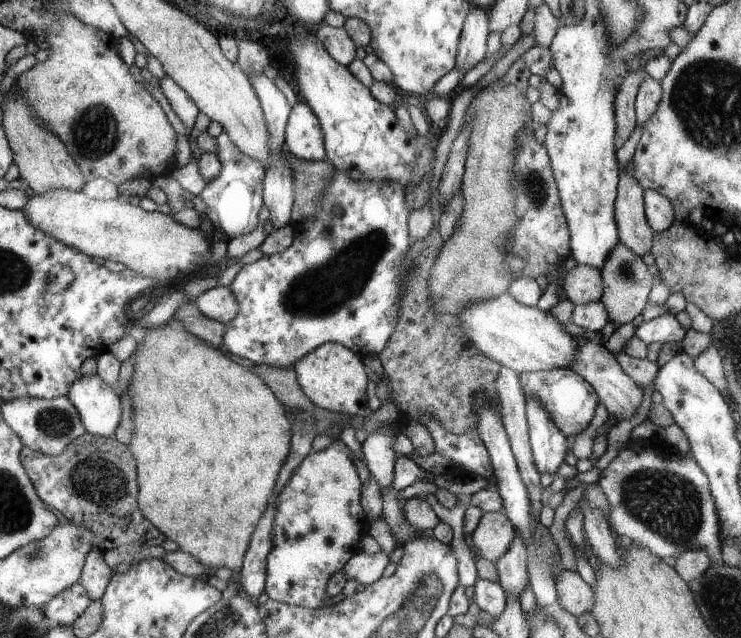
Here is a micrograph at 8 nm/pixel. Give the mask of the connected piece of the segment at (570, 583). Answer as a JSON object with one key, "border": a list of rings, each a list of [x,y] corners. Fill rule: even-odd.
{"border":[[[560,570],[556,582],[558,604],[575,617],[594,608],[594,591],[577,572]]]}

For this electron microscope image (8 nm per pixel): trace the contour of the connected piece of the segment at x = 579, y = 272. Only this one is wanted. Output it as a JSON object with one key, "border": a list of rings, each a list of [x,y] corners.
{"border":[[[577,264],[559,278],[566,298],[575,305],[598,302],[602,296],[604,282],[596,267]]]}

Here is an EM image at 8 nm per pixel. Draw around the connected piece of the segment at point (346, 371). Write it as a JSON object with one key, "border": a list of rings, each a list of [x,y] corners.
{"border":[[[324,343],[314,348],[310,355],[298,360],[293,367],[298,386],[316,406],[330,412],[362,416],[362,418],[372,414],[368,406],[368,396],[366,396],[366,382],[368,382],[366,368],[353,349],[341,344]]]}

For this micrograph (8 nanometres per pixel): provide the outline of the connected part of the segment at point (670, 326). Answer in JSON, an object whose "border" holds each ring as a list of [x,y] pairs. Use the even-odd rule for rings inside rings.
{"border":[[[664,314],[649,322],[638,321],[635,335],[647,345],[652,342],[680,342],[686,336],[686,328],[681,326],[673,314]]]}

